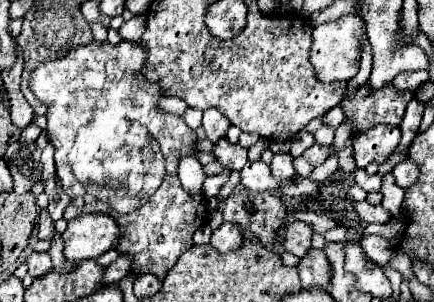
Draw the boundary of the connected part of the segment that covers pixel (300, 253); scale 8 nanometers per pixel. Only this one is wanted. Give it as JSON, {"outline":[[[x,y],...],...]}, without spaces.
{"outline":[[[290,221],[286,225],[282,247],[296,257],[304,257],[310,251],[310,237],[312,237],[310,225],[306,225],[302,221]]]}

